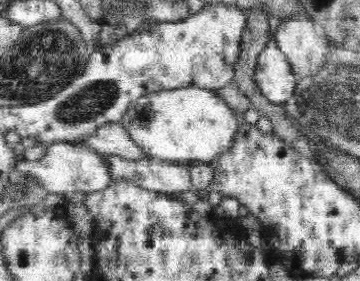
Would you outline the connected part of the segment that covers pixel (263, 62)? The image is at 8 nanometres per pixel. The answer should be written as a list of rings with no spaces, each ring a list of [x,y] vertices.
[[[273,38],[267,40],[265,48],[259,53],[255,82],[269,102],[275,105],[286,101],[296,89],[298,79]]]

